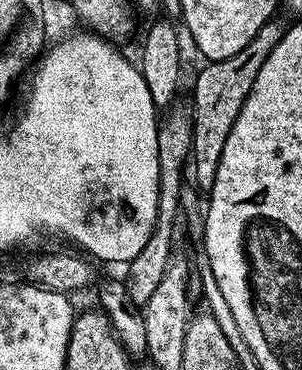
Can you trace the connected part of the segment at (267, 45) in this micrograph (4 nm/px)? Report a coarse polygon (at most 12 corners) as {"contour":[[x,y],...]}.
{"contour":[[285,28],[204,63],[189,103],[189,172],[210,193],[225,138]]}

